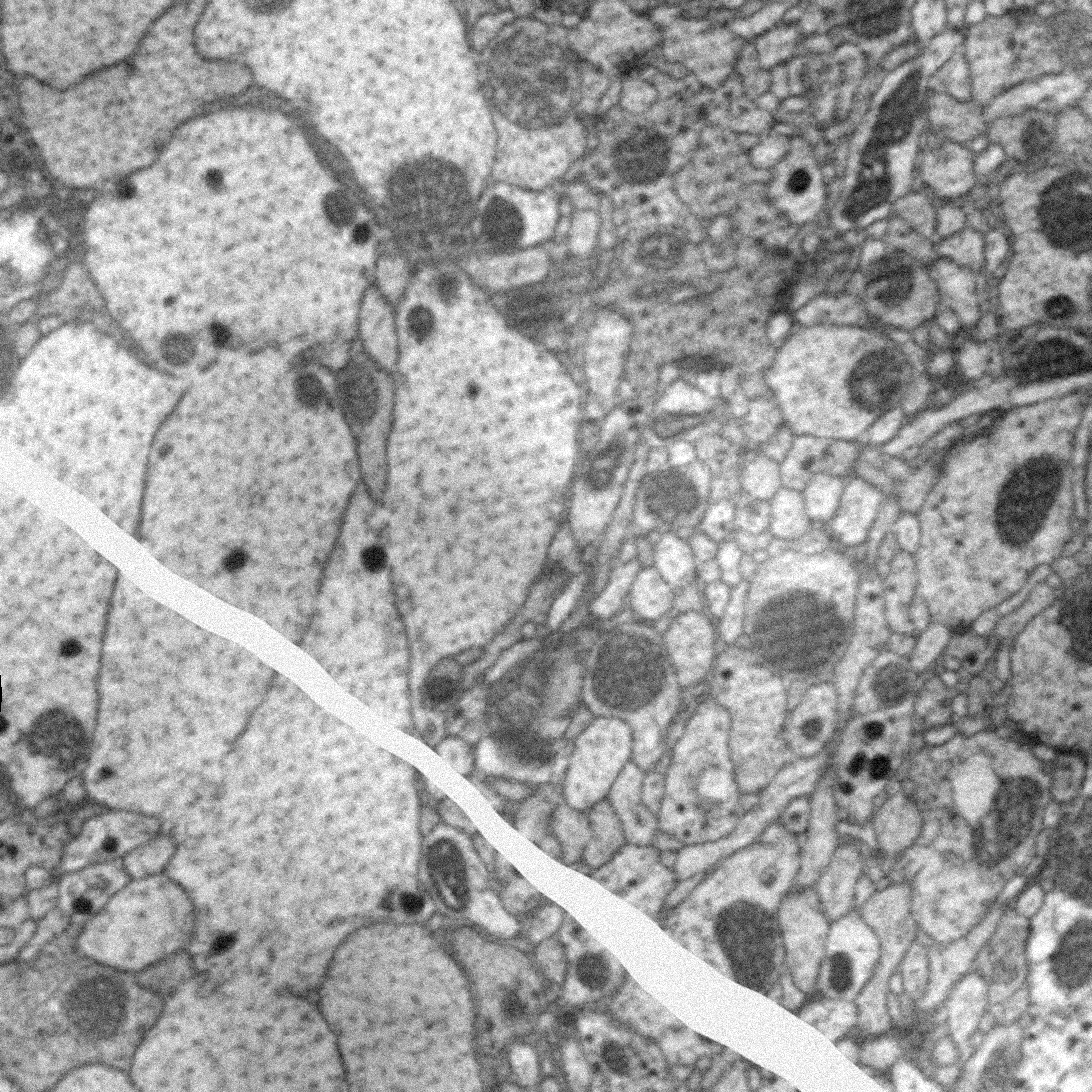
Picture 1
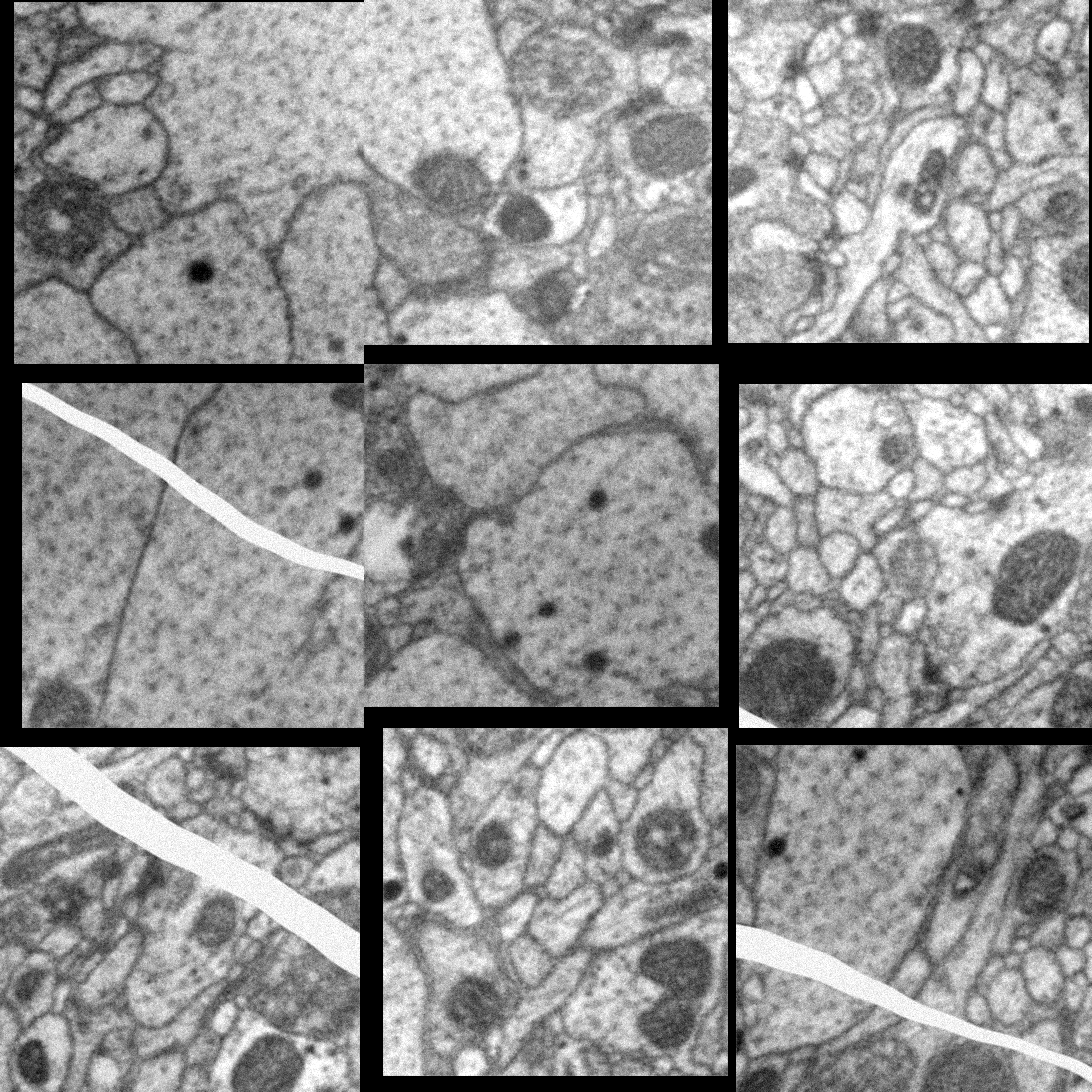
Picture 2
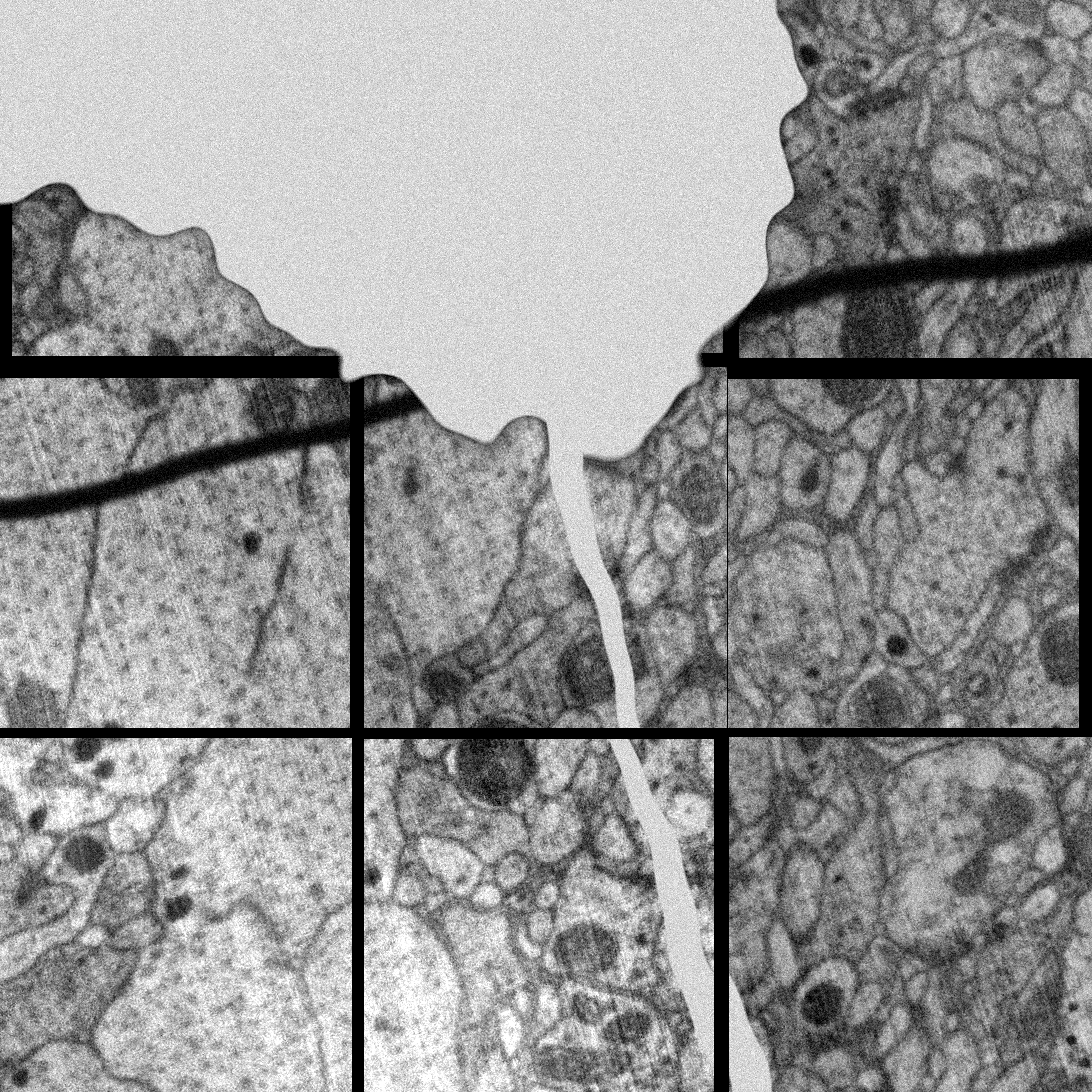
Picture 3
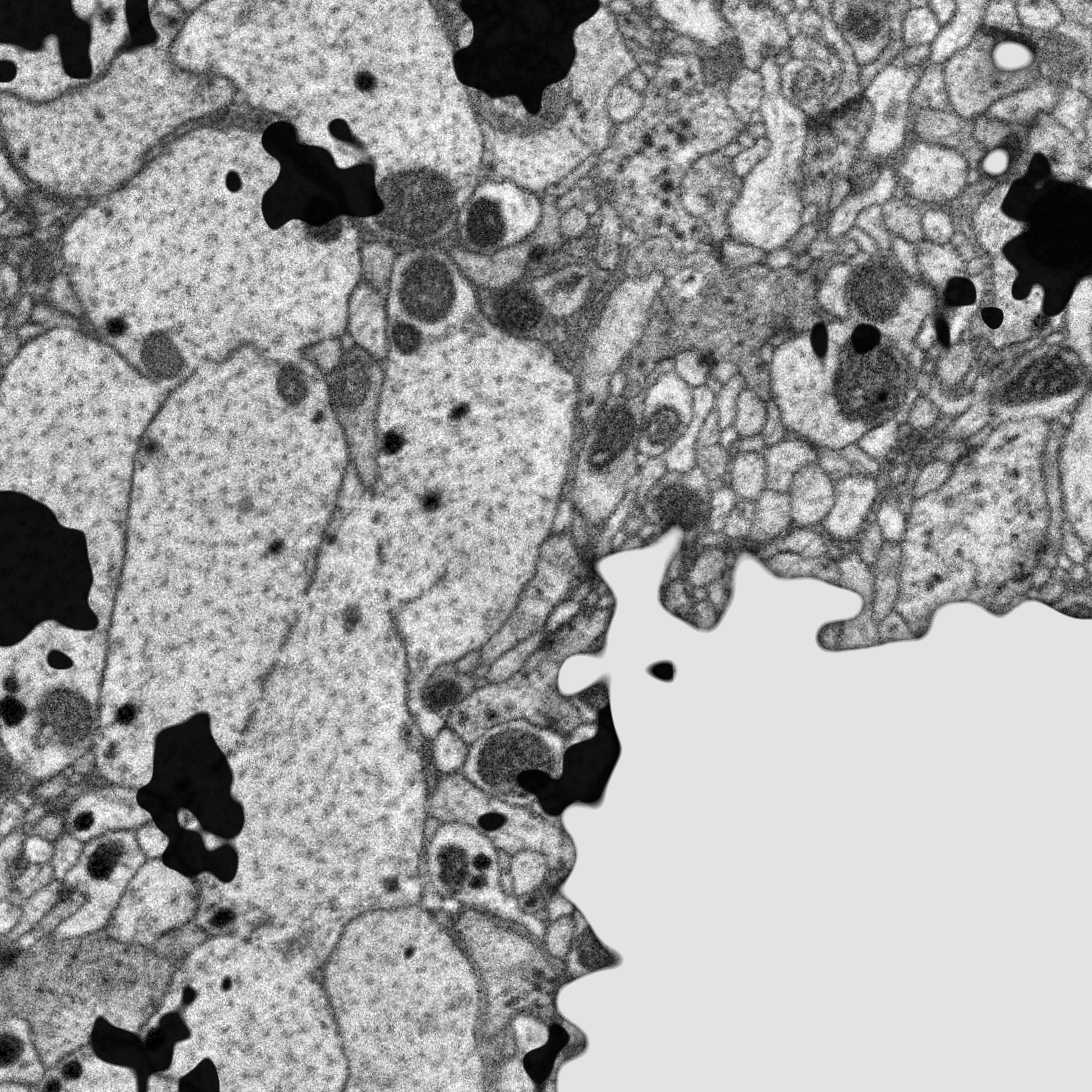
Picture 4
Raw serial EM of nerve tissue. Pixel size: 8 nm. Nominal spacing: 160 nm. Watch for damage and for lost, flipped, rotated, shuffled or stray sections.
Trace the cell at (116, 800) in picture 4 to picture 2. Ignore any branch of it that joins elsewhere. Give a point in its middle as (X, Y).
(113, 57)

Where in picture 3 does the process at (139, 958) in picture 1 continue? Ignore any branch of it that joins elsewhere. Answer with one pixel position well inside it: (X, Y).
(128, 892)

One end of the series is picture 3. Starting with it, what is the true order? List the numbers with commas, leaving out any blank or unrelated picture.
3, 4, 1, 2

